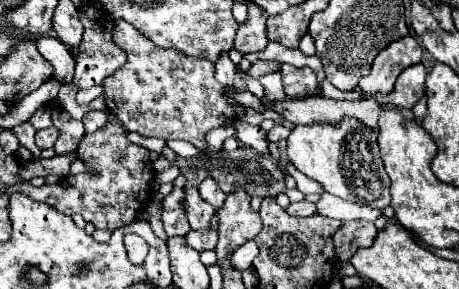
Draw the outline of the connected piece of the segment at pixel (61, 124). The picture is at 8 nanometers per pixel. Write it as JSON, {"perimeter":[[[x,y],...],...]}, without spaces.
{"perimeter":[[[63,108],[51,112],[53,126],[59,130],[59,138],[55,142],[55,154],[69,154],[79,148],[83,138],[83,122],[71,118]]]}

